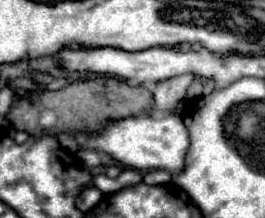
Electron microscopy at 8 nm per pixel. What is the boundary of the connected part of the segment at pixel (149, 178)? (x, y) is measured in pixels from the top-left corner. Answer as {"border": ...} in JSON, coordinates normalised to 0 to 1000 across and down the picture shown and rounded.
{"border":[[[585,780],[547,798],[540,835],[558,849],[630,844],[645,835],[645,803],[619,780]]]}

